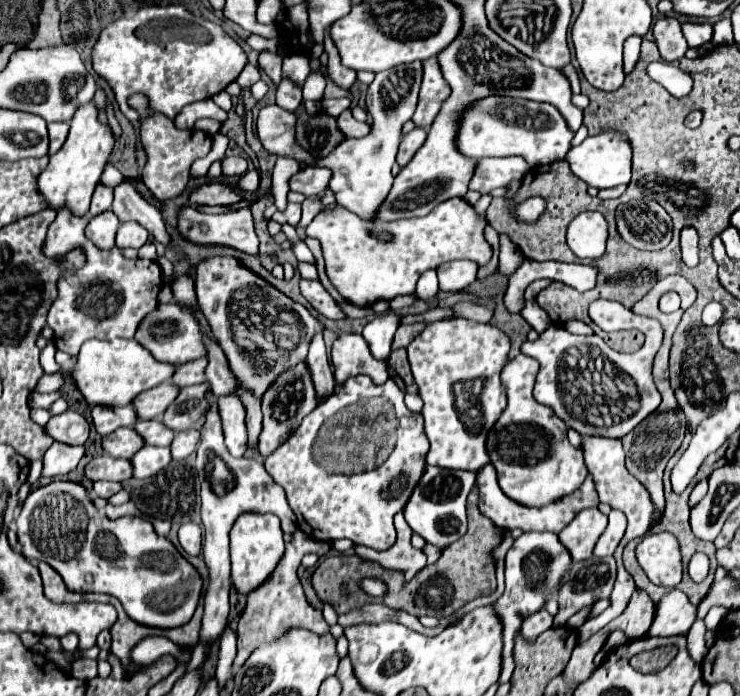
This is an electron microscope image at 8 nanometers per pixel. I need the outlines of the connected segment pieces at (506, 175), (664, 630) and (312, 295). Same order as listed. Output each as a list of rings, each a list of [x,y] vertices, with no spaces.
[[[522,156],[478,160],[470,180],[470,190],[478,190],[480,194],[492,192],[498,186],[508,186],[512,180],[522,180],[528,170],[530,166]]]
[[[672,588],[656,602],[656,616],[650,624],[652,636],[676,636],[686,634],[696,618],[696,606],[690,604],[688,596]]]
[[[300,278],[300,294],[312,304],[314,310],[318,310],[322,316],[330,318],[330,320],[340,320],[344,318],[342,310],[338,308],[338,304],[332,300],[332,296],[322,288],[322,284],[318,280],[306,280]]]

